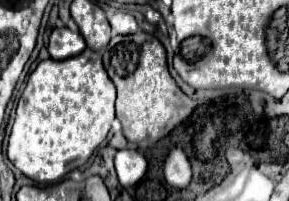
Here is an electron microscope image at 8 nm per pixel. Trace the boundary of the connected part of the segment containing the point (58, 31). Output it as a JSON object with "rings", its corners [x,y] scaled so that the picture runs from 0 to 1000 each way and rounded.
{"rings":[[[194,134],[173,164],[166,264],[180,294],[242,294],[277,274],[291,244],[298,244],[291,184],[263,154],[242,154],[235,134]]]}

